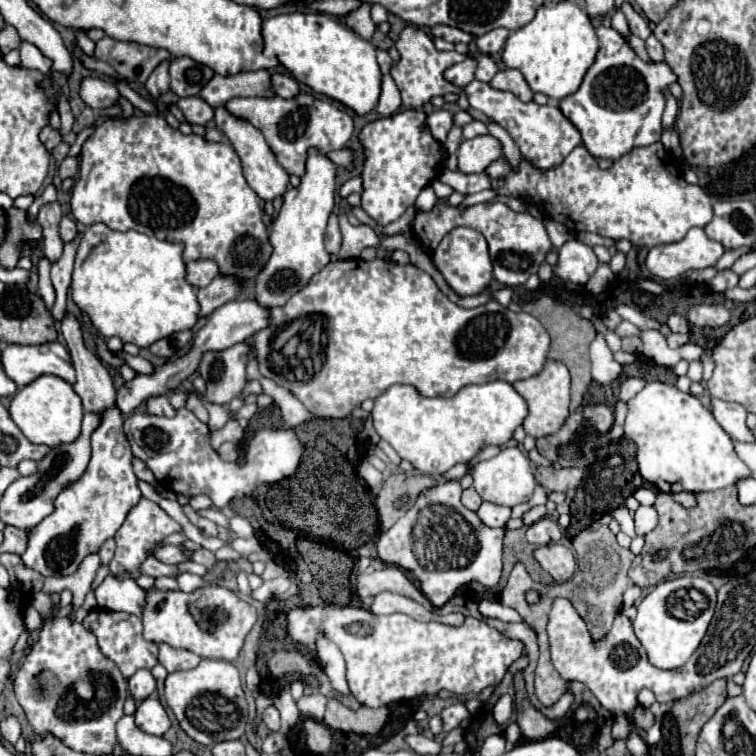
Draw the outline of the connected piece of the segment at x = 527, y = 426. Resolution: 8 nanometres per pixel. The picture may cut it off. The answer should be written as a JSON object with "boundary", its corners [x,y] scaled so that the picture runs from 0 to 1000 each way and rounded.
{"boundary":[[[724,478],[721,488],[710,499],[681,504],[679,512],[684,515],[684,520],[692,522],[692,528],[700,536],[700,549],[692,557],[692,567],[697,575],[721,578],[721,575],[731,575],[742,567],[747,554],[753,552],[753,533],[755,533],[755,496],[745,480]]]}

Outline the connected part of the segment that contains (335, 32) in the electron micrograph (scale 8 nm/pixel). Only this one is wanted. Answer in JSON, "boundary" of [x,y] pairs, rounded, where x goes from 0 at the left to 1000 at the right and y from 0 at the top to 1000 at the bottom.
{"boundary":[[[390,15],[351,25],[348,49],[351,67],[361,67],[372,86],[417,123],[459,139],[472,152],[485,152],[499,142],[507,97],[496,75],[496,62],[472,49],[462,36],[440,28],[430,17]]]}

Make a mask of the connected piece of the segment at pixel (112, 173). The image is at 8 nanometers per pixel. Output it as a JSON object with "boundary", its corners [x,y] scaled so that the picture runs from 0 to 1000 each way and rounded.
{"boundary":[[[173,152],[173,155],[144,155],[142,160],[136,160],[131,168],[126,168],[123,179],[110,189],[107,197],[107,221],[104,221],[104,237],[94,250],[94,282],[97,287],[110,295],[110,298],[126,298],[126,295],[139,295],[147,303],[155,306],[168,306],[168,303],[179,303],[184,308],[197,311],[197,306],[216,319],[224,321],[242,321],[245,332],[242,332],[242,343],[245,345],[261,345],[261,343],[282,343],[290,348],[292,361],[295,364],[313,364],[324,372],[335,372],[337,364],[351,353],[351,345],[358,340],[361,327],[356,324],[356,306],[345,292],[345,269],[340,255],[327,245],[321,226],[319,226],[319,213],[311,202],[311,197],[303,189],[282,189],[274,187],[269,179],[242,179],[237,171],[229,171],[216,152]]]}

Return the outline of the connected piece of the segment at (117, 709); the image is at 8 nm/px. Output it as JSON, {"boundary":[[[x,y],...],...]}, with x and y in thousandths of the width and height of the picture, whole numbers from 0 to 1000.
{"boundary":[[[44,784],[38,792],[38,803],[49,806],[57,829],[52,832],[52,848],[38,858],[25,890],[20,893],[20,919],[28,930],[44,967],[49,972],[70,970],[75,978],[81,978],[89,988],[120,999],[147,999],[149,985],[155,980],[152,972],[152,956],[163,948],[163,930],[168,922],[168,901],[160,893],[157,882],[142,872],[131,853],[128,843],[112,832],[107,824],[91,816],[78,816],[78,800],[67,795],[65,784]]]}

